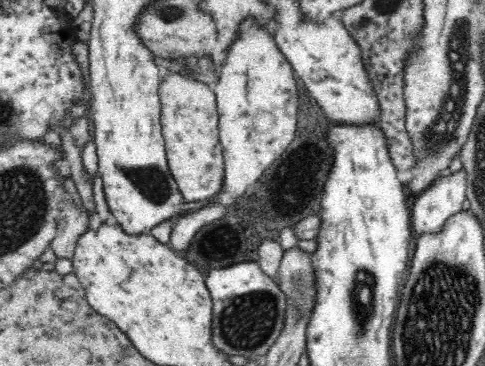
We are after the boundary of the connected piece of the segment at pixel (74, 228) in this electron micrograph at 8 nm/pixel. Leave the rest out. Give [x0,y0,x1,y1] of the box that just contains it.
[50,204,89,259]

